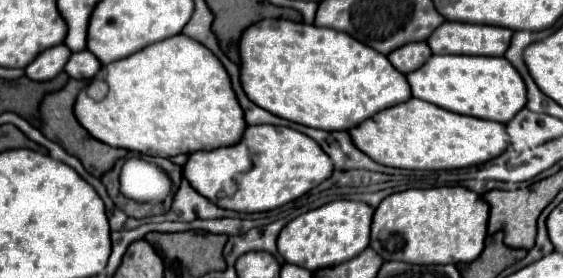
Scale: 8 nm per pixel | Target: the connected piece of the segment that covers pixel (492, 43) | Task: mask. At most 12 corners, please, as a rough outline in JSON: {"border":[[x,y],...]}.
{"border":[[444,22],[434,54],[504,54],[502,26]]}

